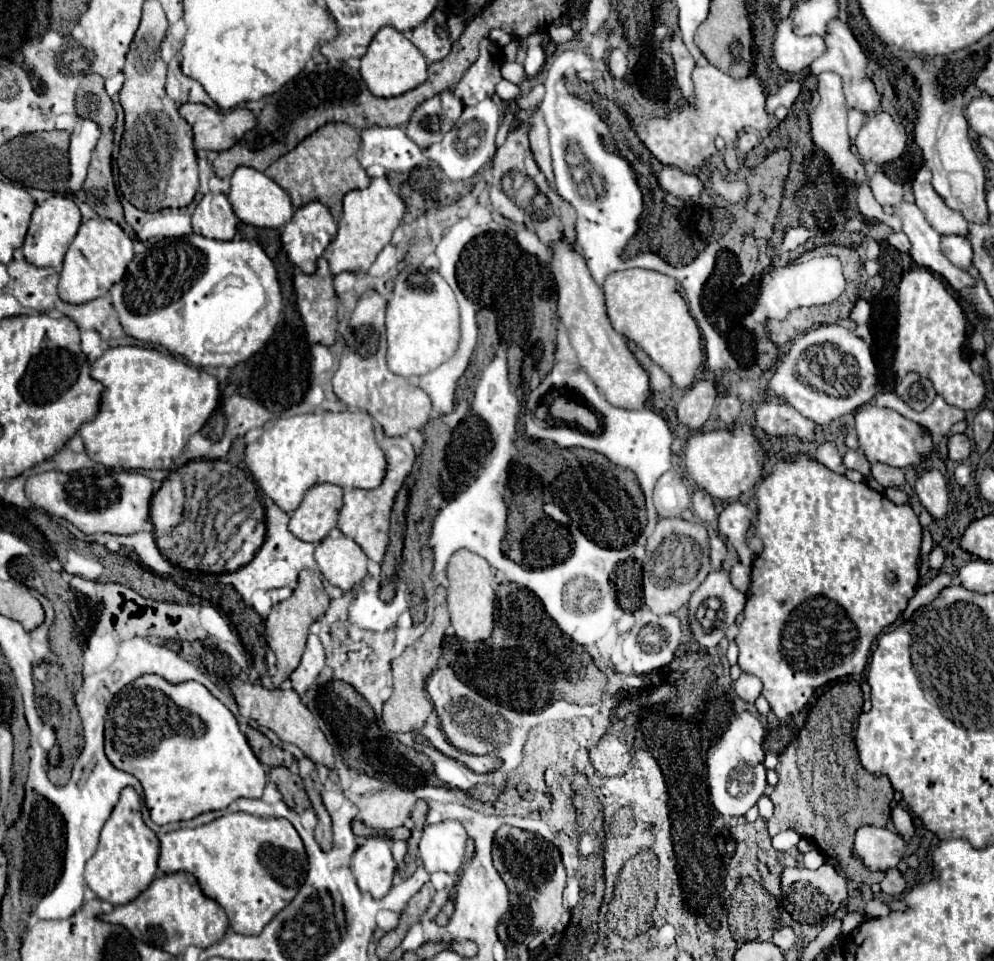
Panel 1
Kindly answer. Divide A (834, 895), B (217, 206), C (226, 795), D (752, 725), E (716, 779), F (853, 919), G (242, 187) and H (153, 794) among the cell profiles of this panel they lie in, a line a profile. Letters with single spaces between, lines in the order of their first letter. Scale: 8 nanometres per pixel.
A
B
C H
D E
F
G

